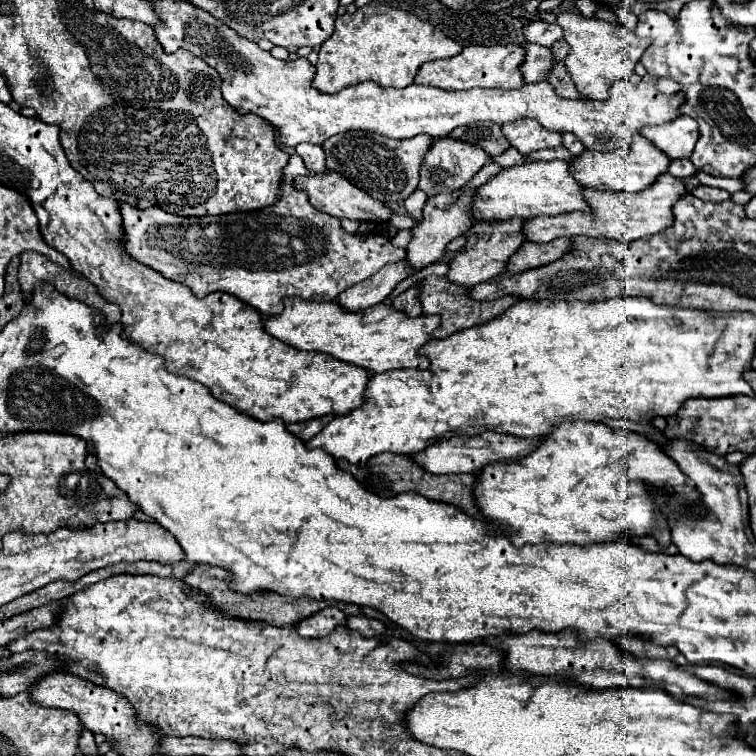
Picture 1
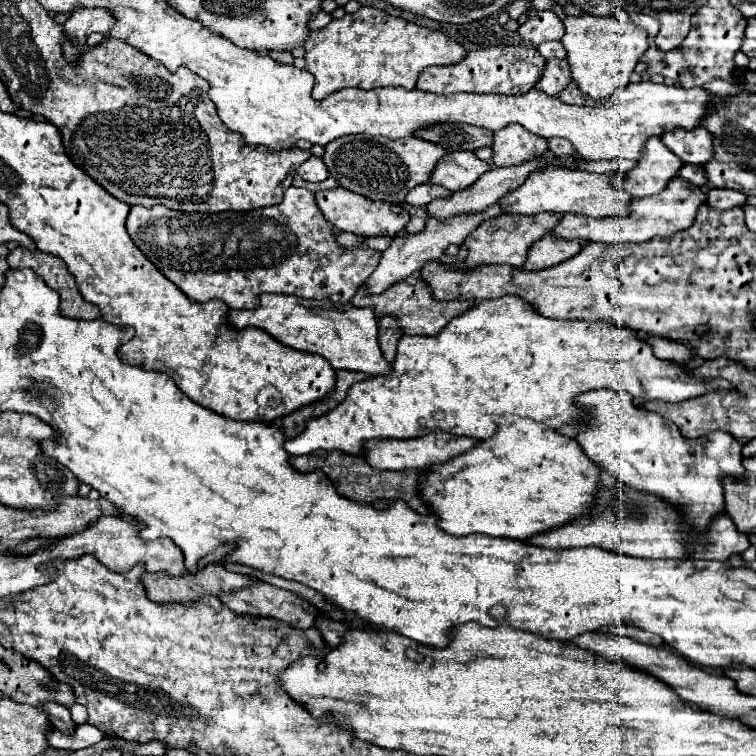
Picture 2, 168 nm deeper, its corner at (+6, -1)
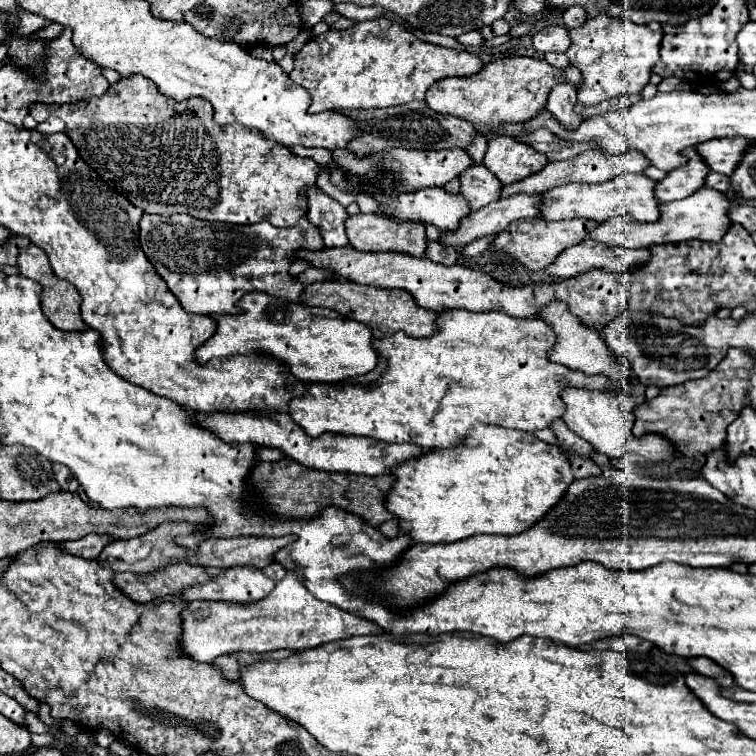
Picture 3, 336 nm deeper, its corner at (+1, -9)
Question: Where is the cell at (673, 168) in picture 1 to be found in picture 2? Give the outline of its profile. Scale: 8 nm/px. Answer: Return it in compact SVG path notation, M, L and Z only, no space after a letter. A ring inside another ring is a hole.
M684 165L684 171L680 171L680 177L694 183L694 185L698 185L698 187L708 183L704 167L700 167L700 165Z

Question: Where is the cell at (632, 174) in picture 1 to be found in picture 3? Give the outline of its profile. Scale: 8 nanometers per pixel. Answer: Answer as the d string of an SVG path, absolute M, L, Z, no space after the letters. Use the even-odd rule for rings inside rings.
M689 147L689 151L683 151L681 155L685 155L689 163L685 163L685 167L677 167L669 171L661 181L655 183L655 197L659 203L685 199L687 195L703 187L709 167L703 163L703 159L697 155L693 147Z

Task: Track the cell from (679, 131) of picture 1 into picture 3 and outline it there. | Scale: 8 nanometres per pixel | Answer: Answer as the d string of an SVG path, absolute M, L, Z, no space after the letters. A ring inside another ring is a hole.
M741 136L717 138L713 143L699 143L697 153L709 163L711 171L731 175L749 143L749 139Z

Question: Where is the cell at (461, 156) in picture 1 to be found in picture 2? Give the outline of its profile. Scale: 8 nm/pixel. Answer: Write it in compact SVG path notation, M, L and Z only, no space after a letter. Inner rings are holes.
M456 151L448 153L432 171L430 183L442 185L450 191L462 191L476 183L476 179L490 169L490 163L480 161L470 151Z

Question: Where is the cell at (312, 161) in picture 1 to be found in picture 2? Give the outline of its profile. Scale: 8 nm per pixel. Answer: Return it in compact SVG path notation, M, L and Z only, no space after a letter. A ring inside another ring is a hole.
M312 157L308 159L300 169L298 169L298 175L304 179L304 181L312 181L312 183L320 183L328 177L328 169L324 165L322 159L318 157Z

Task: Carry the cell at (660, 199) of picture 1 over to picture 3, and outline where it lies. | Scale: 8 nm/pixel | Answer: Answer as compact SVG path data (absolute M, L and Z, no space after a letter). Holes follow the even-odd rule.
M701 187L701 191L673 203L661 203L661 217L655 223L637 223L629 217L613 217L597 225L597 229L589 231L589 237L593 241L605 243L605 245L621 245L621 247L651 247L651 245L669 245L669 243L681 243L689 239L699 241L719 241L725 231L729 229L731 219L727 217L729 211L729 199L725 193L719 193L711 187Z

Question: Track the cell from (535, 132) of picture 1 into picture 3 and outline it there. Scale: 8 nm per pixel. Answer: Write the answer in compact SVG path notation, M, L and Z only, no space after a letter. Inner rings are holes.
M511 135L493 137L483 159L483 165L493 171L503 185L537 173L545 167L545 163L545 155L533 151L533 147L523 147L523 143L513 139Z

